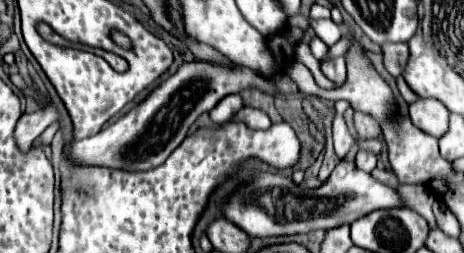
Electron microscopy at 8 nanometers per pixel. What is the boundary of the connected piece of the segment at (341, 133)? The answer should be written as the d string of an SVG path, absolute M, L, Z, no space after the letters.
M338 100L334 104L336 118L334 118L332 124L333 145L335 153L340 156L340 159L343 159L347 155L352 145L356 142L346 127L342 112L343 109L347 109L349 106L350 104L345 100Z

